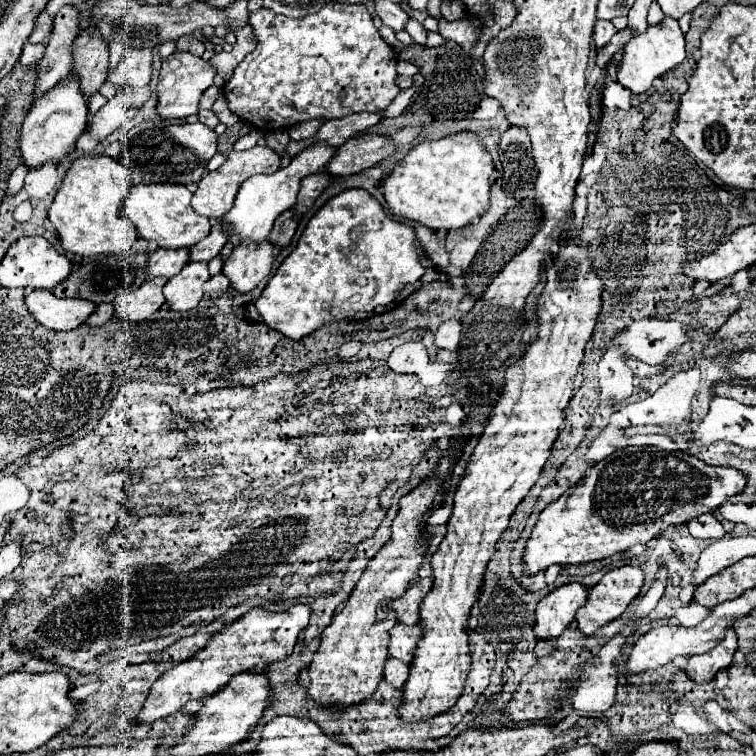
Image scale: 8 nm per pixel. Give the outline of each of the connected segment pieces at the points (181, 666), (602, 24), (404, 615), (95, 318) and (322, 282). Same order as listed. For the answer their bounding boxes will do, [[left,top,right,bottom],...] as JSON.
[[114,605,310,733],[594,21,616,49],[388,577,432,625],[88,303,114,325],[256,189,424,339]]

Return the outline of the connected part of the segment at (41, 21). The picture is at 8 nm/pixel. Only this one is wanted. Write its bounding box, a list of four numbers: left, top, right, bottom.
[30,11,52,43]

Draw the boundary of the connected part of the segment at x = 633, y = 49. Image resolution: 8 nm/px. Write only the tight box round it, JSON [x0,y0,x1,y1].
[618,17,686,93]

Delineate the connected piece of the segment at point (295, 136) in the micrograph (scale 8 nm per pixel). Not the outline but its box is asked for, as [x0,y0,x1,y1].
[288,121,324,141]

